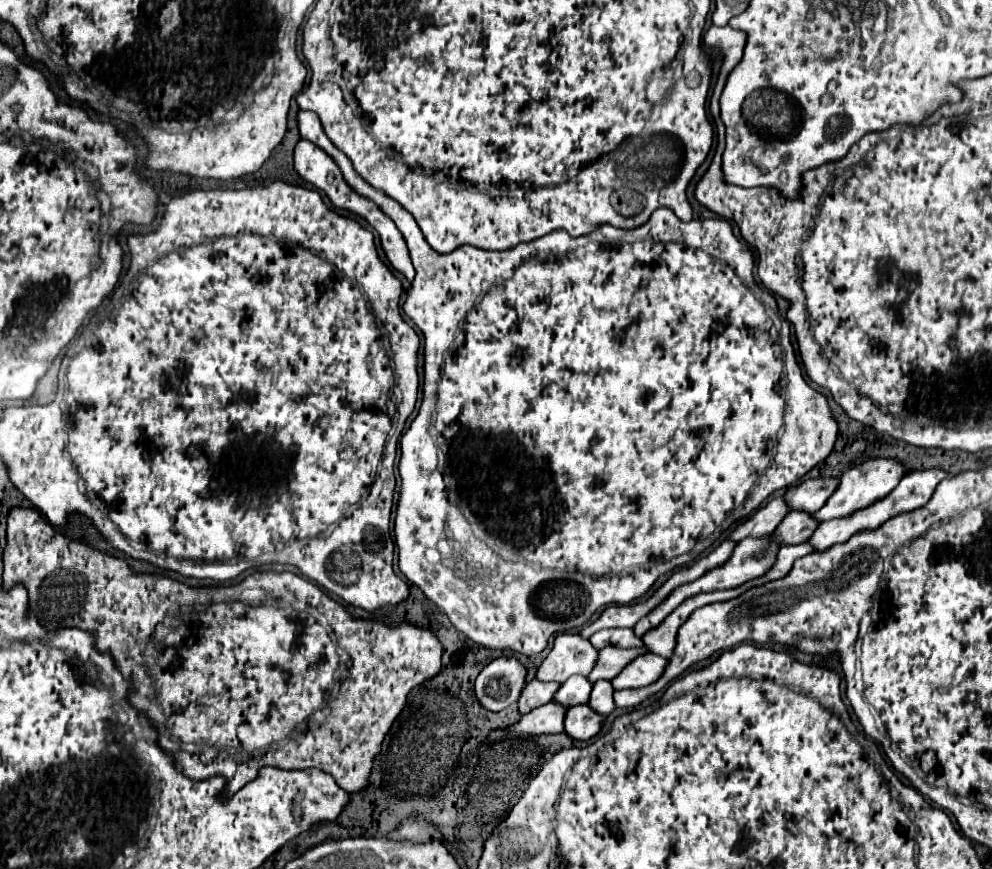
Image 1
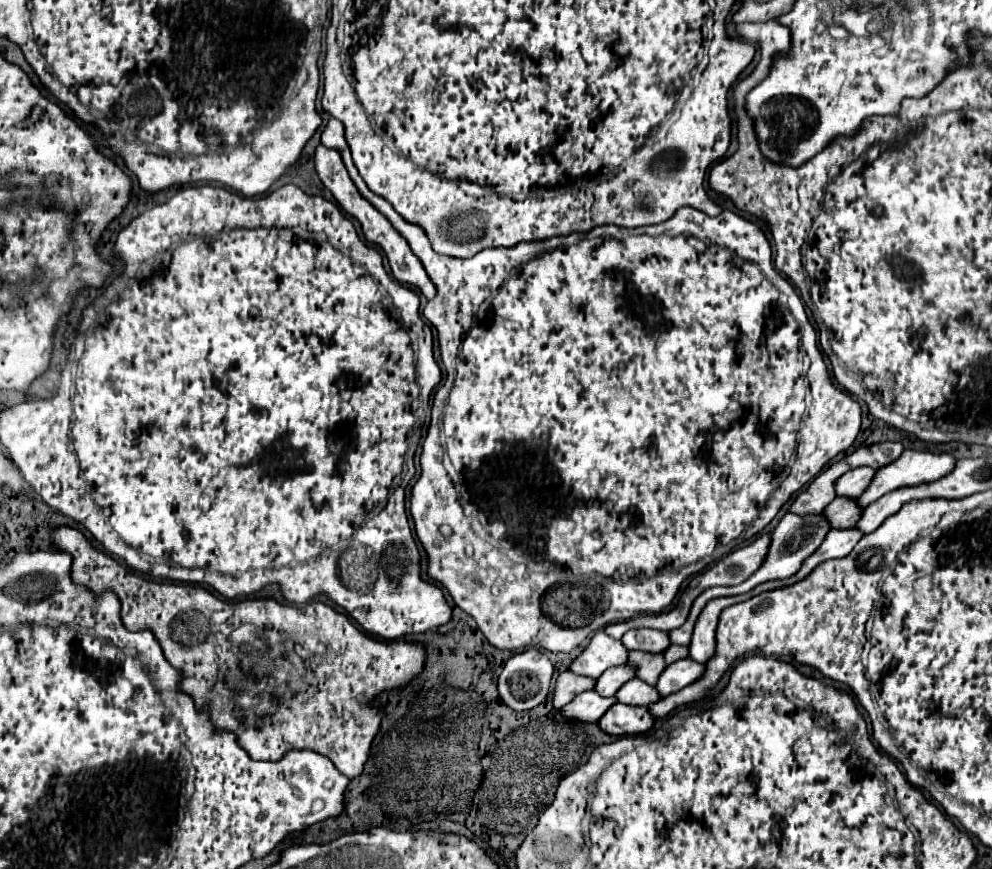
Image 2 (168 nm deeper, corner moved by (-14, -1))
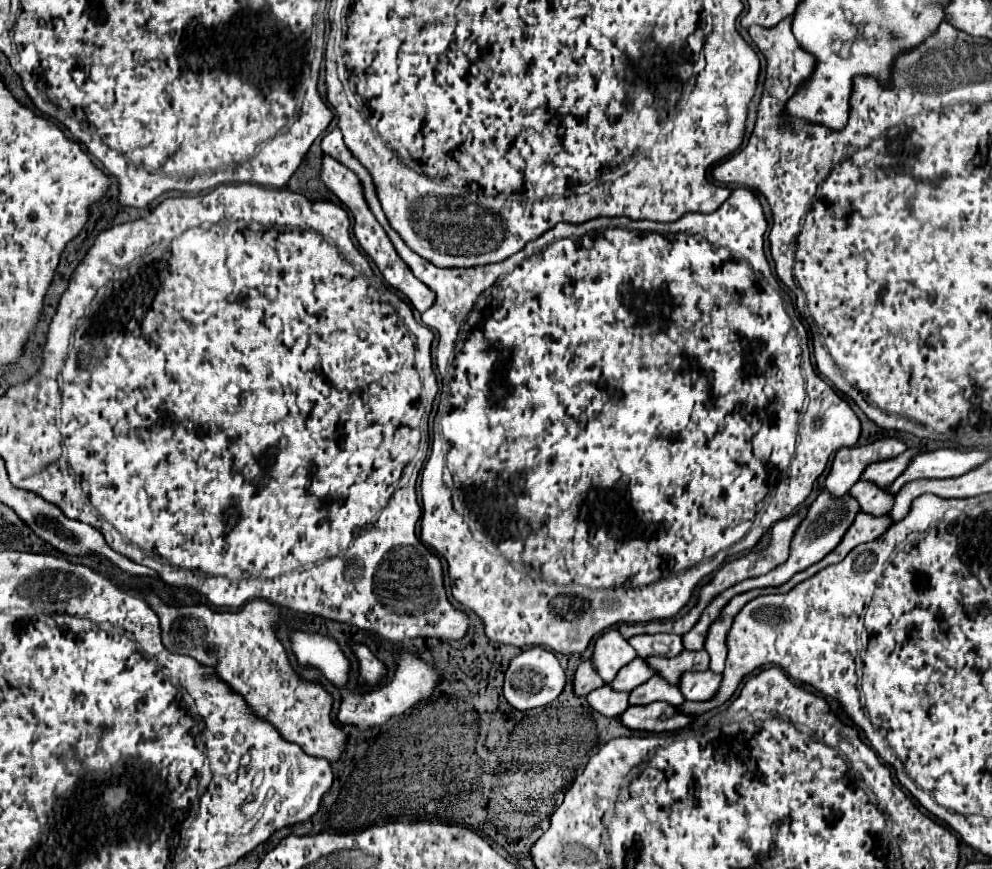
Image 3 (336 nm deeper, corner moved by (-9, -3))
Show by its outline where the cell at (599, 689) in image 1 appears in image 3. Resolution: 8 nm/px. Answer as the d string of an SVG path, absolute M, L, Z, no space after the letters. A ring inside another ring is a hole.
M653 676L645 684L637 686L629 694L629 702L635 704L651 704L651 702L669 702L669 704L683 704L685 698L681 696L681 690L673 684L667 684L667 680L661 680L661 676Z

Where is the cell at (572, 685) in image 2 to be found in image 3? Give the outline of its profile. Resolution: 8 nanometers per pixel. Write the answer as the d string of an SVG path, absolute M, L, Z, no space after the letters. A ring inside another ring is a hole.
M591 660L583 662L583 664L577 668L577 672L575 672L575 686L573 686L573 688L575 688L575 694L587 696L591 690L597 690L597 688L601 688L601 686L605 686L605 682L603 682L601 676L597 674L593 662L591 662Z

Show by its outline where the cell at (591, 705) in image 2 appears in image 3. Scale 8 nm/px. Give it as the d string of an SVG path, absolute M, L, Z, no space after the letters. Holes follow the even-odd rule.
M609 686L589 692L587 700L591 708L603 716L621 716L629 708L629 692L617 692Z

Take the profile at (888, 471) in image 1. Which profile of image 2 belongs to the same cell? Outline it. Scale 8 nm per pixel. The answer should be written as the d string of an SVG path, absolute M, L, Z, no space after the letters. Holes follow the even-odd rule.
M904 450L896 462L882 466L874 474L874 482L856 498L858 506L866 508L870 502L876 502L884 494L898 490L902 486L918 486L922 482L934 482L948 474L954 468L956 460L948 454L932 454L918 450Z

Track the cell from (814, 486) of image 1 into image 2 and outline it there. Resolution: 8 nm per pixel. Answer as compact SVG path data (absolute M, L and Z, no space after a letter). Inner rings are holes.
M862 466L862 468L854 468L846 474L842 474L842 478L838 478L838 482L834 482L836 496L844 496L844 498L860 496L868 488L874 472L876 472L874 468Z

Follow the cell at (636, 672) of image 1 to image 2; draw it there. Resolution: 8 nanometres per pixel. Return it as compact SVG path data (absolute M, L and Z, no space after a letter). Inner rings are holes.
M684 658L684 660L678 660L678 662L672 662L670 666L666 666L666 670L658 676L658 682L656 682L656 690L658 694L664 698L672 692L678 692L682 690L684 686L692 684L694 680L698 680L704 672L704 664L698 664L694 662L692 658Z

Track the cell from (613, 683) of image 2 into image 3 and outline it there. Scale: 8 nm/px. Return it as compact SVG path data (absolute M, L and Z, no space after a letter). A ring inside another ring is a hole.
M635 658L631 664L623 666L617 674L617 678L609 684L611 688L617 688L619 692L631 692L633 688L641 686L643 682L647 682L649 678L653 678L657 672L653 672L653 668L649 668L649 664L645 664L645 658Z

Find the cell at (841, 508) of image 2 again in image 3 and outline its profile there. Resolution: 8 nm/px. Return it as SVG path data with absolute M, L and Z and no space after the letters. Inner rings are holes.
M859 480L851 492L851 496L855 496L861 504L863 512L881 516L885 512L889 512L889 508L893 508L893 494L885 492L885 488L879 488L877 484L869 482L869 480Z

